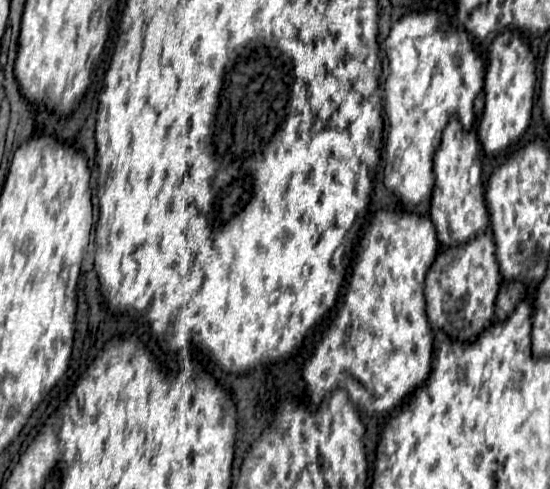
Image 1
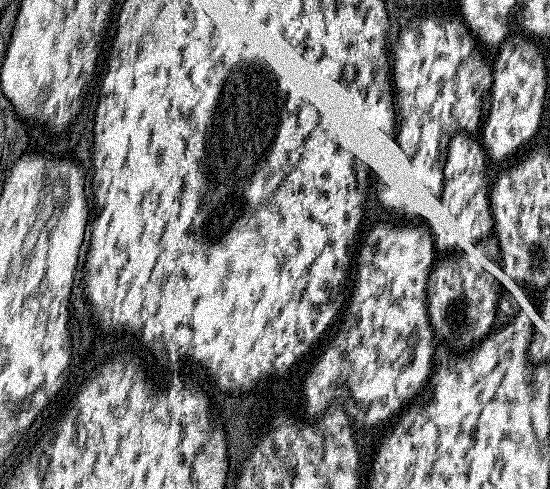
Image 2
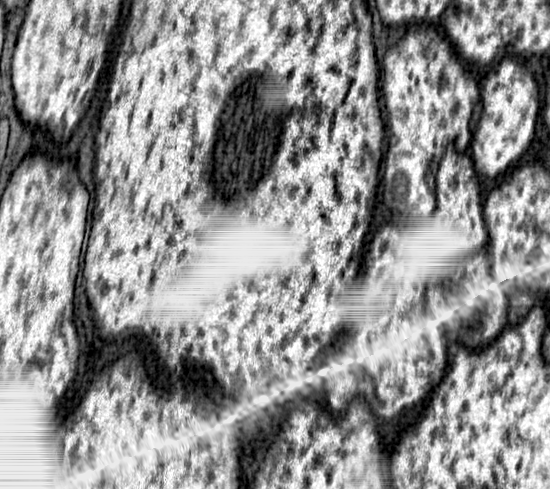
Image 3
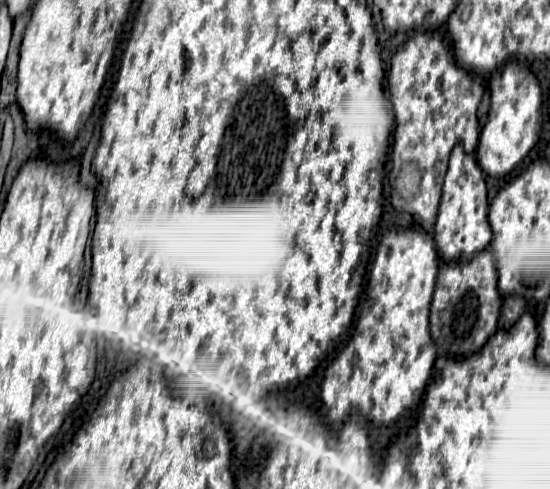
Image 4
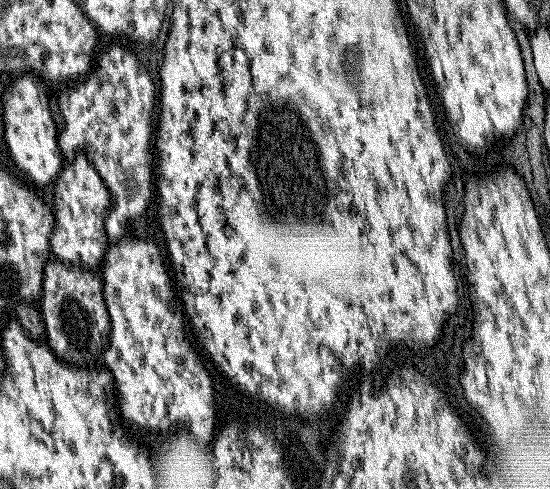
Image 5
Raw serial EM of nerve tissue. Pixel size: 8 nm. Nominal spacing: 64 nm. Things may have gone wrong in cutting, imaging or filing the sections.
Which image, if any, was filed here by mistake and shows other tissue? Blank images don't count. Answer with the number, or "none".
none

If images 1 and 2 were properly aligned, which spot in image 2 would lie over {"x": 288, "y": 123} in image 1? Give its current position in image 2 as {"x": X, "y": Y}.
{"x": 277, "y": 133}

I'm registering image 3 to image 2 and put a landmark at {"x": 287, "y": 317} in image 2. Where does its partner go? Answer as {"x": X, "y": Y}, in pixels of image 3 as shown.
{"x": 289, "y": 312}

